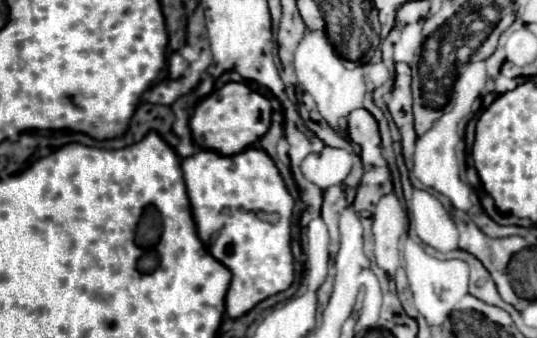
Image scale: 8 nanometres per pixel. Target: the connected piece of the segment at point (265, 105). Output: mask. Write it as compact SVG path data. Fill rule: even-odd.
M227 82L223 88L211 92L203 98L191 116L191 132L197 148L215 150L219 154L231 156L249 146L253 146L271 126L271 102L263 94L251 90L245 82Z

